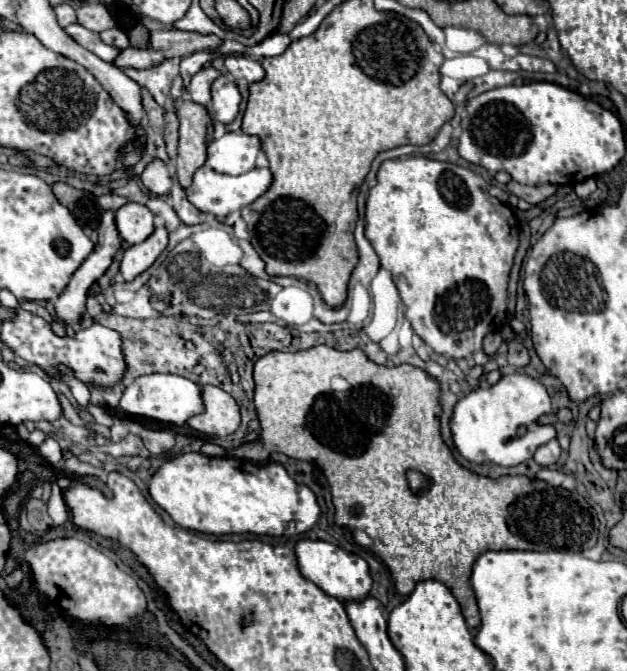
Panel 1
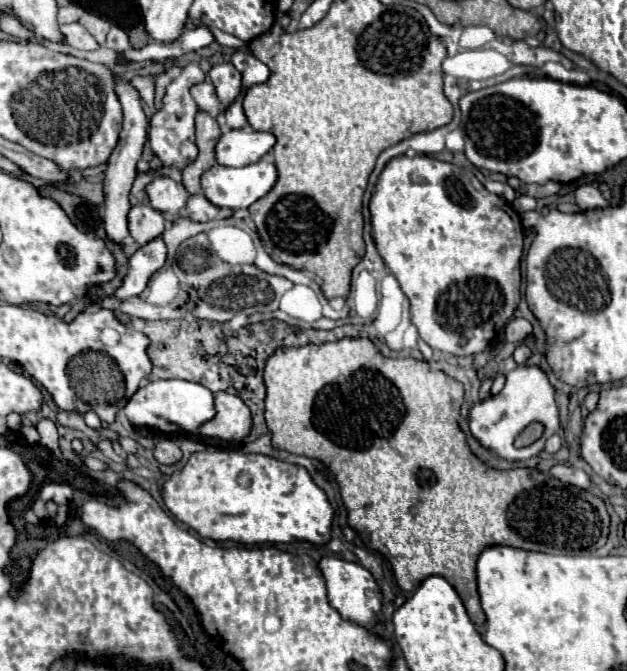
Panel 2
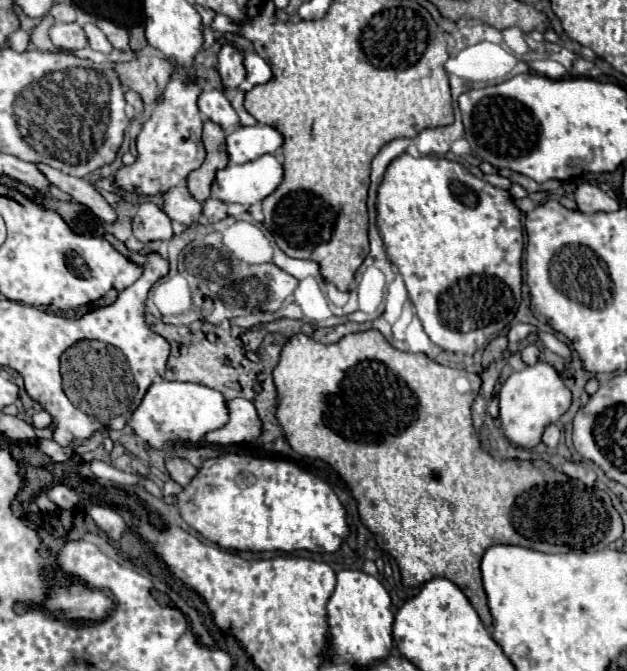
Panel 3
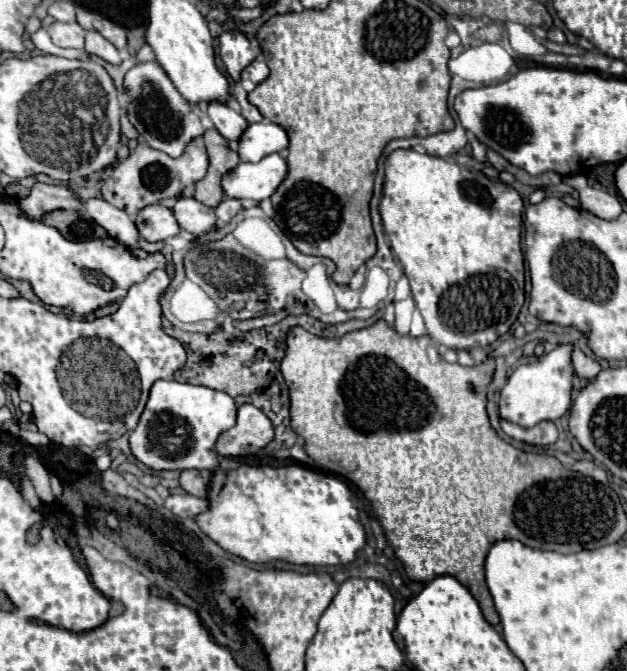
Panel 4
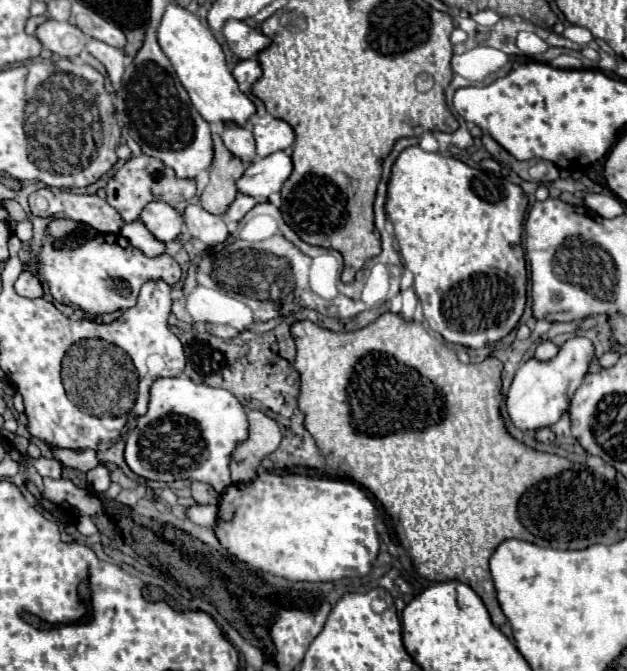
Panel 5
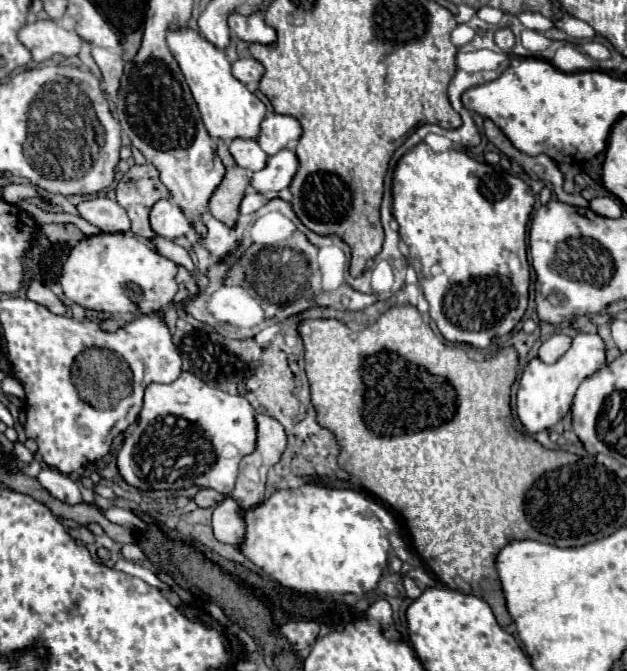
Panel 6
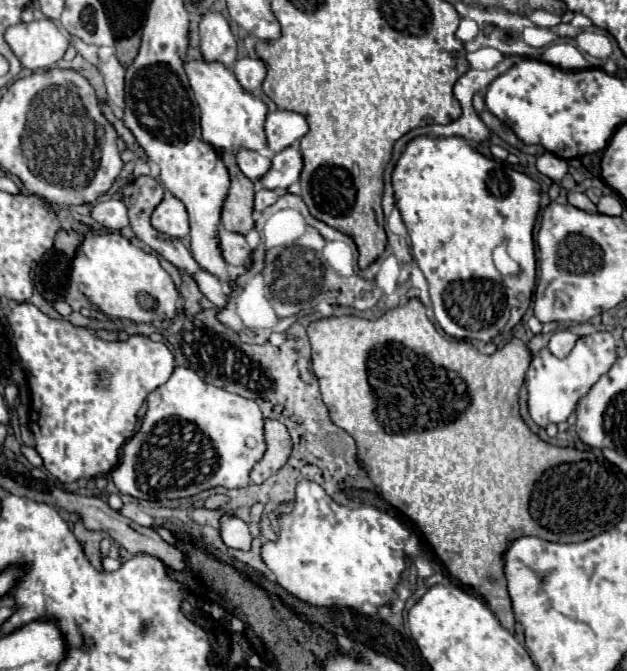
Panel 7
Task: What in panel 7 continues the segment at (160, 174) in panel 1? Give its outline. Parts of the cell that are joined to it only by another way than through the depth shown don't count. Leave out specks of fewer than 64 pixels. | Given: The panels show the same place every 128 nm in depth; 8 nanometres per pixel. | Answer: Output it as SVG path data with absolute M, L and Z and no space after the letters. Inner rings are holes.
M220 228L220 242L222 242L222 256L232 266L250 266L252 264L252 250L246 244L246 238L236 232L228 232Z

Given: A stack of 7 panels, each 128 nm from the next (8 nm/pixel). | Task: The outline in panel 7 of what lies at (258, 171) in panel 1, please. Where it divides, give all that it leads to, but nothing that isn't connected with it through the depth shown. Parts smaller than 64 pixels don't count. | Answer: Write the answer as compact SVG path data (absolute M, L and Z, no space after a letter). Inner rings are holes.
M288 146L286 150L274 154L272 168L268 170L268 174L260 182L268 190L288 188L290 184L298 182L302 166L304 166L304 160L302 160L300 150L294 148L294 146Z

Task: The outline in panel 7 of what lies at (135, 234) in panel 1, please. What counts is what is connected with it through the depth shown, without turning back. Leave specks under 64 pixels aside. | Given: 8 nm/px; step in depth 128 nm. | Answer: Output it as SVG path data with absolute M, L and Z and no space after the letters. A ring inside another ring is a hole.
M166 194L152 214L152 226L158 232L164 232L166 236L172 236L172 238L188 236L190 226L188 226L188 212L184 204L176 200L176 196Z

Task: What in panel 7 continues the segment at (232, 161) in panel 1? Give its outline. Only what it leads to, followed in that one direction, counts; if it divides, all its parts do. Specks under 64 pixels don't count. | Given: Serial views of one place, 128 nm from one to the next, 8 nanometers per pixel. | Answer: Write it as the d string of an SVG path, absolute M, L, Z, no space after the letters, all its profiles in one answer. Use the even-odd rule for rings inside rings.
M276 110L268 114L264 128L268 136L268 148L272 152L280 152L292 146L296 140L300 140L308 132L308 122L298 112Z

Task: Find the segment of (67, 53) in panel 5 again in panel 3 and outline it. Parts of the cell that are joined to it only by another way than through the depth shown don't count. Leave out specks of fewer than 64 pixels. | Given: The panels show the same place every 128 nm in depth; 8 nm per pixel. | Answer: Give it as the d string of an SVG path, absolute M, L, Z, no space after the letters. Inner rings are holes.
M76 22L54 24L50 28L50 40L54 46L60 46L60 48L84 48L86 46L86 34Z

